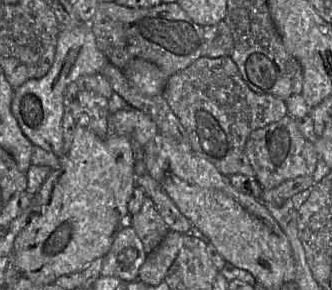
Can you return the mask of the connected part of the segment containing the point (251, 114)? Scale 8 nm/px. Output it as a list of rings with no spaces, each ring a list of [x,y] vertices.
[[[230,56],[200,57],[188,68],[170,76],[162,95],[185,128],[192,149],[227,177],[241,174],[256,178],[245,153],[246,141],[254,130],[288,114],[284,100],[252,91]]]

